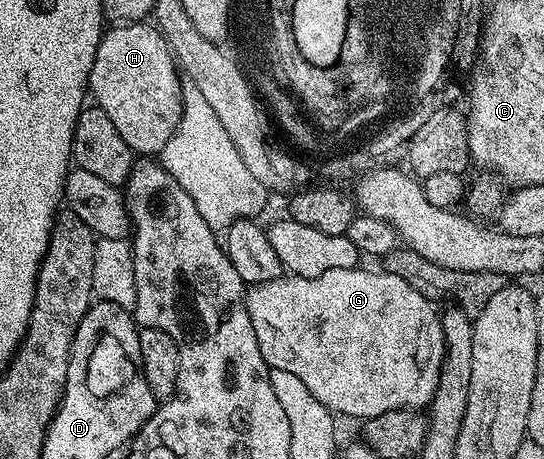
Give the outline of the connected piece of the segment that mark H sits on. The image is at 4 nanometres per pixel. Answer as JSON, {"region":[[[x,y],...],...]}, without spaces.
{"region":[[[123,22],[111,27],[104,31],[93,58],[90,95],[109,114],[132,153],[158,154],[173,138],[183,113],[183,80],[175,53],[163,33],[150,23]]]}

